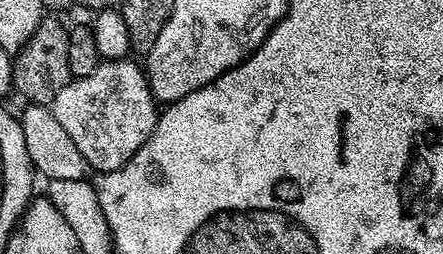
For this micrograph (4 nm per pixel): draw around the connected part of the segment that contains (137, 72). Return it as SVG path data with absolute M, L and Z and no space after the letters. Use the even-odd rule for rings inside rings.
M133 59L102 60L91 75L70 79L55 95L51 108L83 159L87 159L90 170L101 173L123 167L147 143L159 116L159 105L149 90L145 70Z

